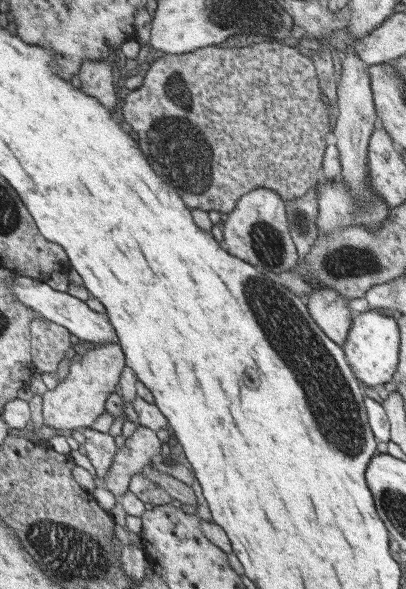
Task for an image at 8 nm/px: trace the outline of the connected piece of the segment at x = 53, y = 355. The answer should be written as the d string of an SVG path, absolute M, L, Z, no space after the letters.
M42 317L30 320L28 328L30 328L29 354L34 371L56 372L58 363L65 359L64 353L71 345L68 330Z

